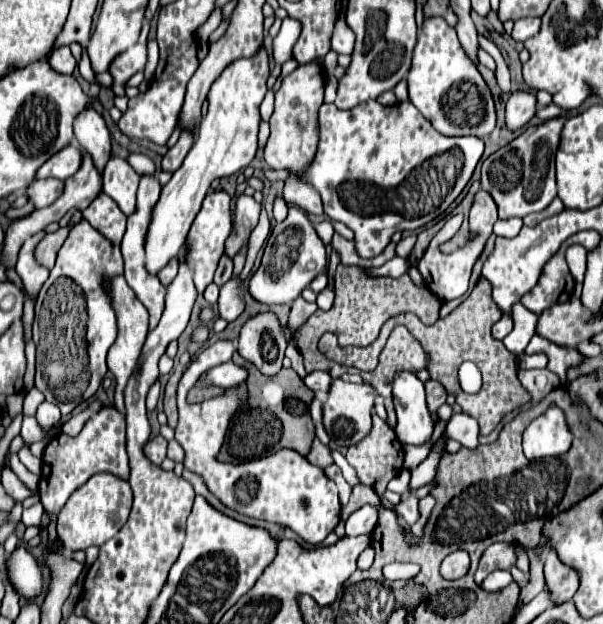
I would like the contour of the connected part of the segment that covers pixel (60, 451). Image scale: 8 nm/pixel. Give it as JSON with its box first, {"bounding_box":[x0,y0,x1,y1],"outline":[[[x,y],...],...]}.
{"bounding_box":[38,405,128,513],"outline":[[[104,405],[94,417],[90,417],[80,431],[80,435],[56,435],[44,449],[42,457],[42,479],[38,485],[38,495],[46,511],[60,513],[68,497],[82,487],[96,473],[114,473],[118,477],[128,477],[128,457],[126,457],[126,415],[116,407]]]}

